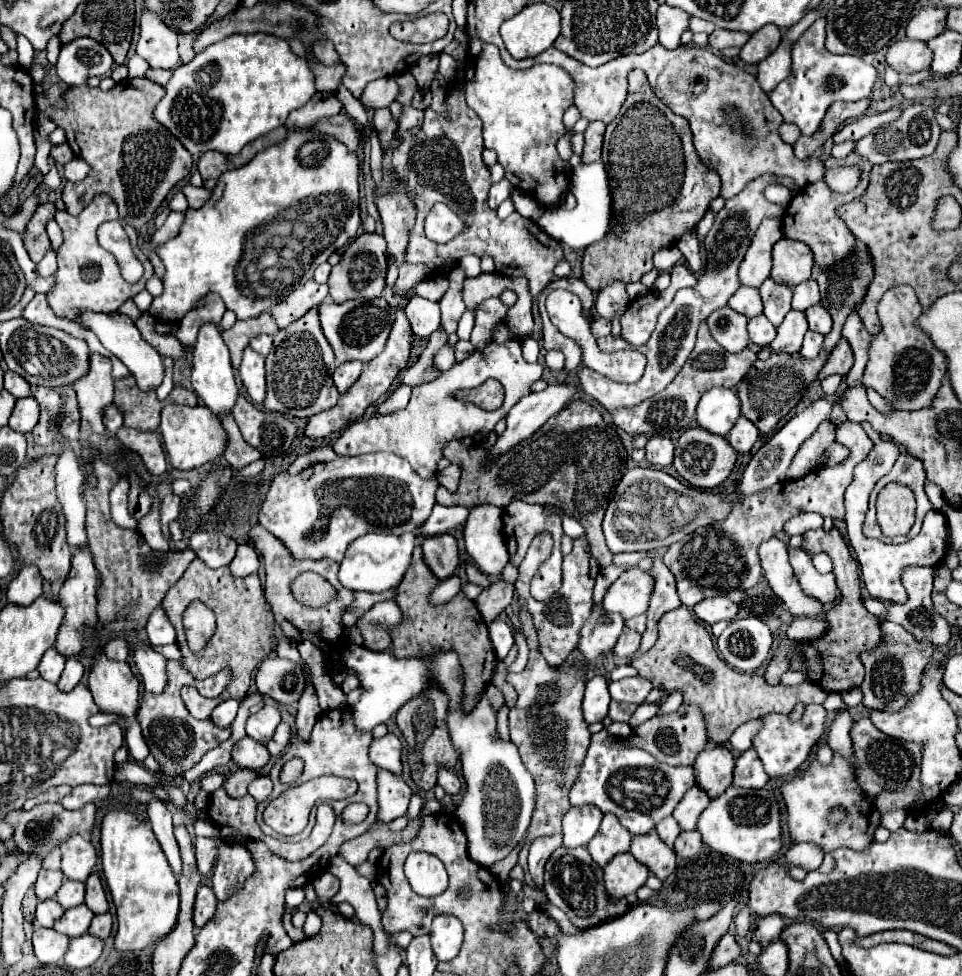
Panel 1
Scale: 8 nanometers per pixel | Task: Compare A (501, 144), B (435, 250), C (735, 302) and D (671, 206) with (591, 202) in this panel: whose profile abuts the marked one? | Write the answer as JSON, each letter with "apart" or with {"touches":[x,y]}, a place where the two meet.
{"A":{"touches":[569,179]},"B":{"touches":[549,235]},"C":"apart","D":{"touches":[611,206]}}

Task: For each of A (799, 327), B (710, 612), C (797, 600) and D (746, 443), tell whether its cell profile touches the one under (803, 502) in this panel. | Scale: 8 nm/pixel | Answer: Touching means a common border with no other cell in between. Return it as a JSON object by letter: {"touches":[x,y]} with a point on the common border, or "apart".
{"A":"apart","B":{"touches":[708,597]},"C":{"touches":[758,554]},"D":"apart"}

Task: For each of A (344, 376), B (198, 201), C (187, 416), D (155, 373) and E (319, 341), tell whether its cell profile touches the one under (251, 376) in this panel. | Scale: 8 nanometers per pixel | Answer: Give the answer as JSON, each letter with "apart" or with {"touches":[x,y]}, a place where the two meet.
{"A":"apart","B":"apart","C":"apart","D":"apart","E":{"touches":[265,381]}}

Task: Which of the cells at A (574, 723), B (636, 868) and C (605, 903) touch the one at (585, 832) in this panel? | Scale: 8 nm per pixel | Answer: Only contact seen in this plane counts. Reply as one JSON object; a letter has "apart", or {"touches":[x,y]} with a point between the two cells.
{"A":{"touches":[562,819]},"B":"apart","C":{"touches":[573,847]}}

